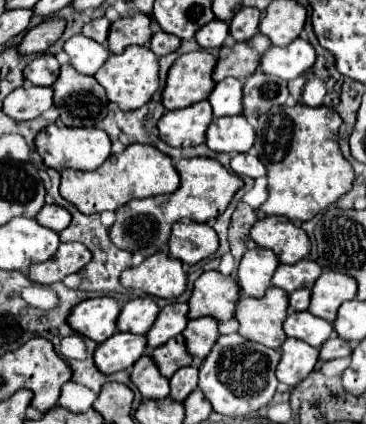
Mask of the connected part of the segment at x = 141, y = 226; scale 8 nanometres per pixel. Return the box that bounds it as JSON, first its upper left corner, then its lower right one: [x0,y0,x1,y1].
[110,158,244,256]

